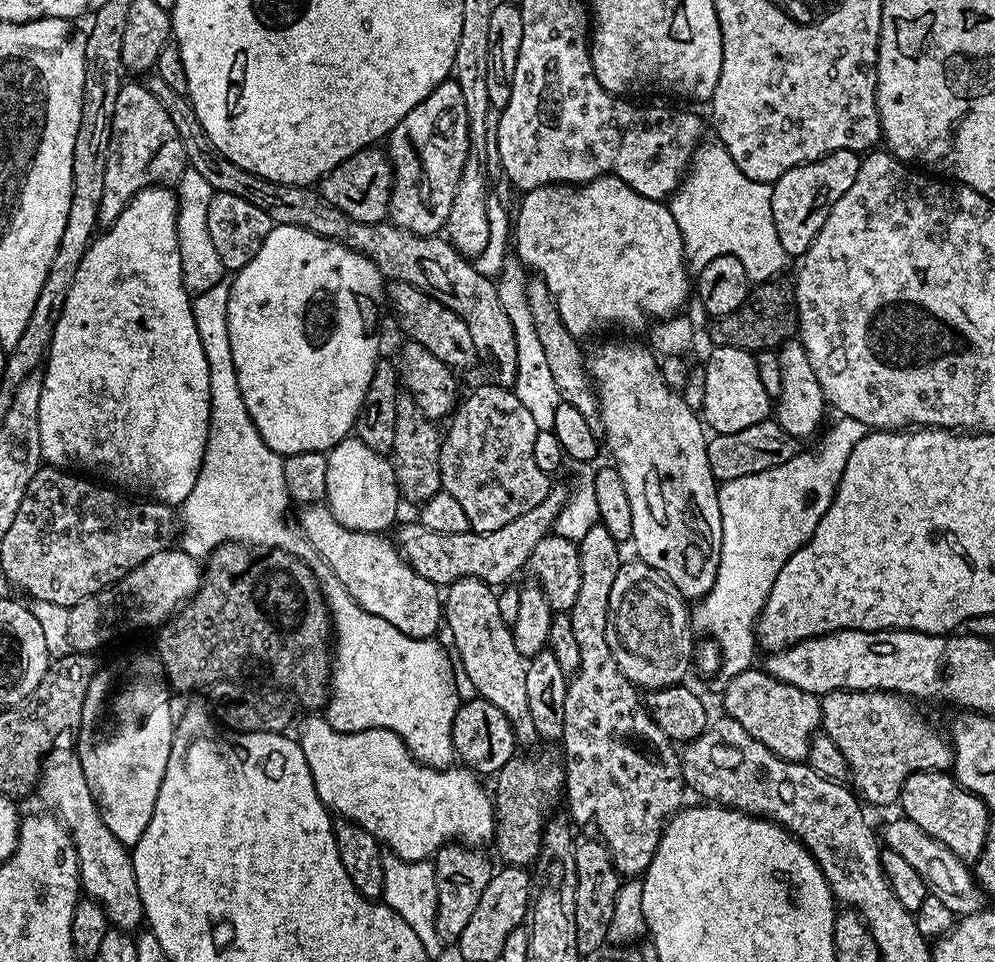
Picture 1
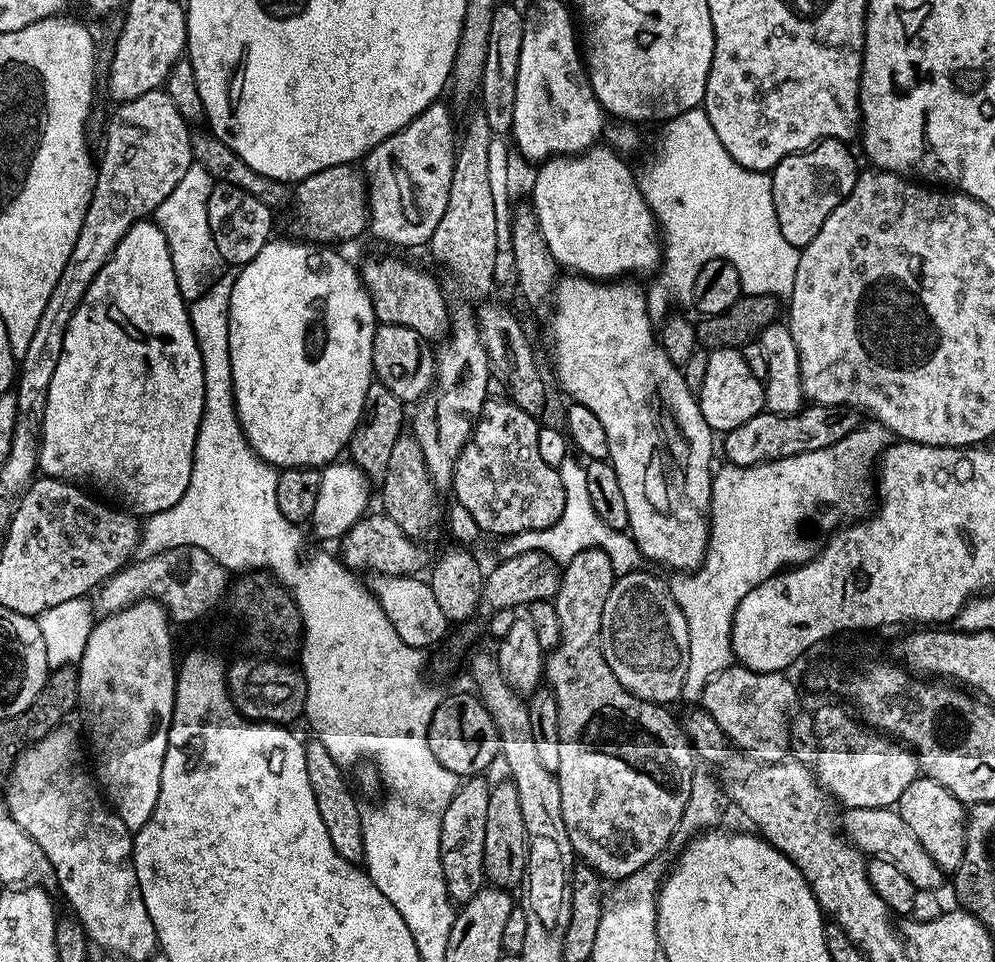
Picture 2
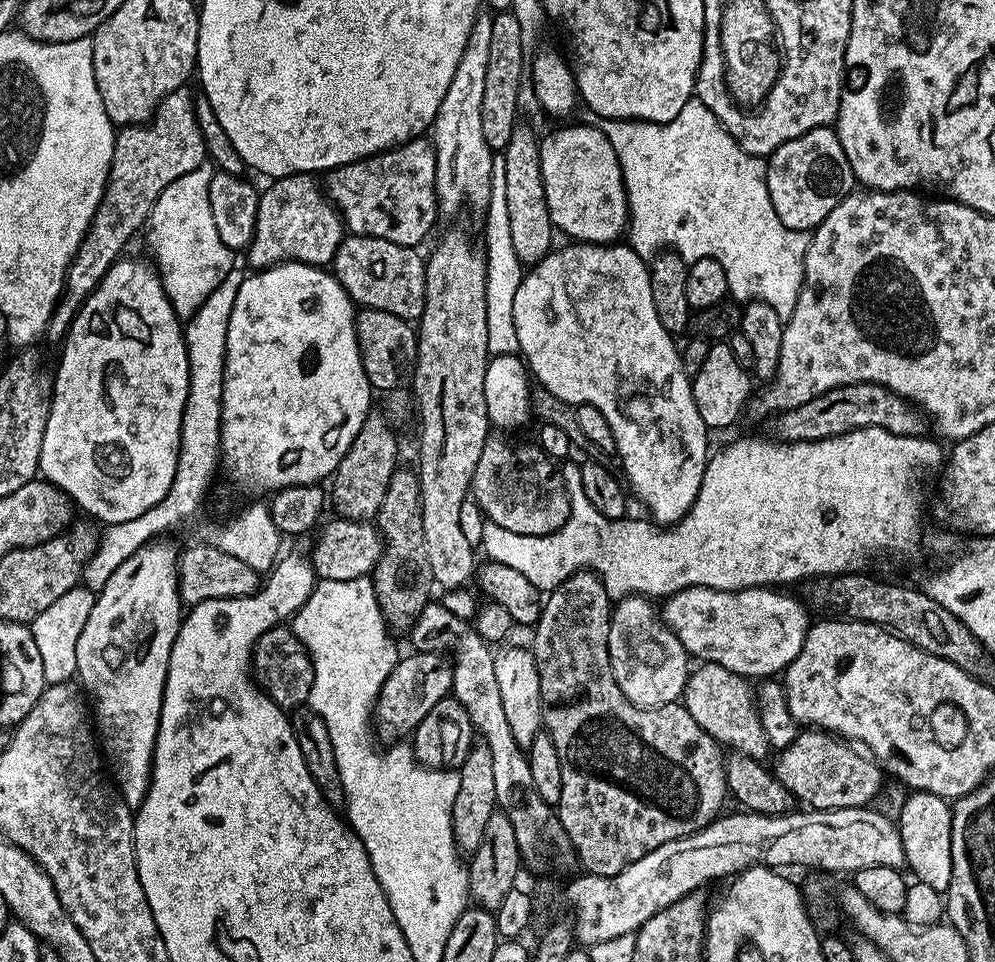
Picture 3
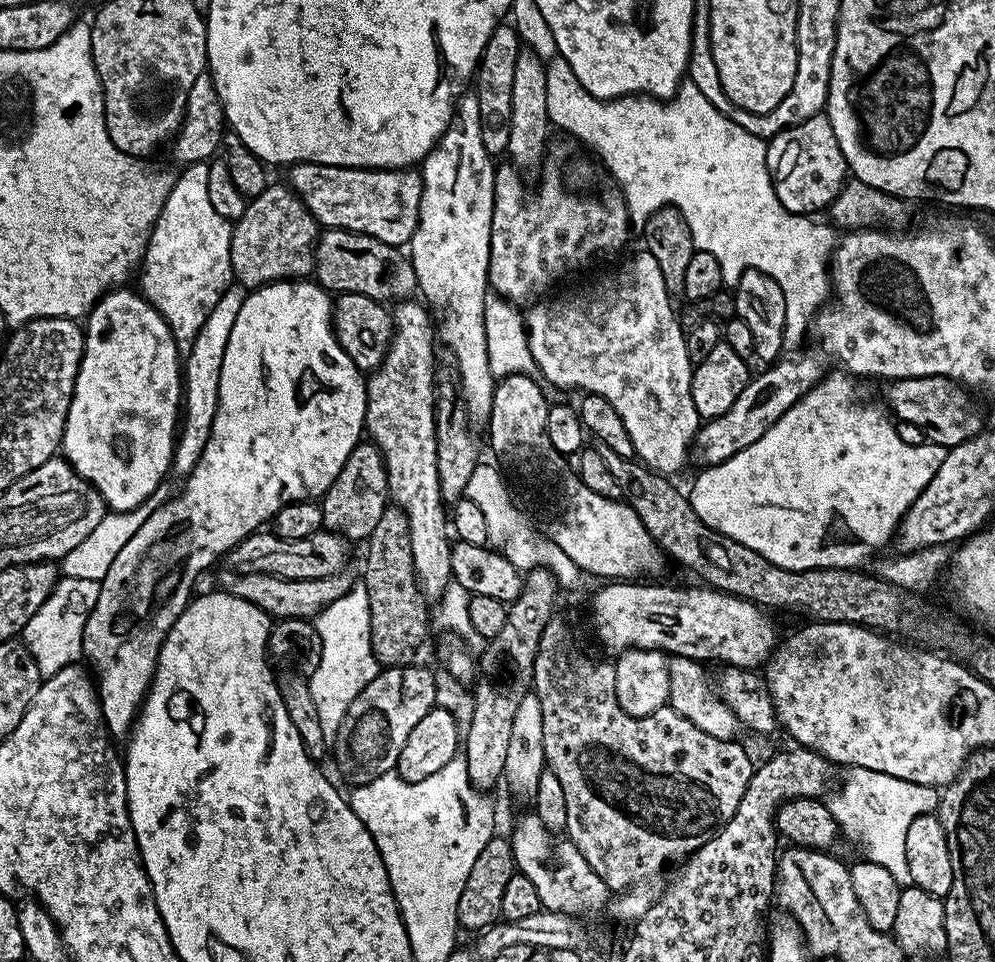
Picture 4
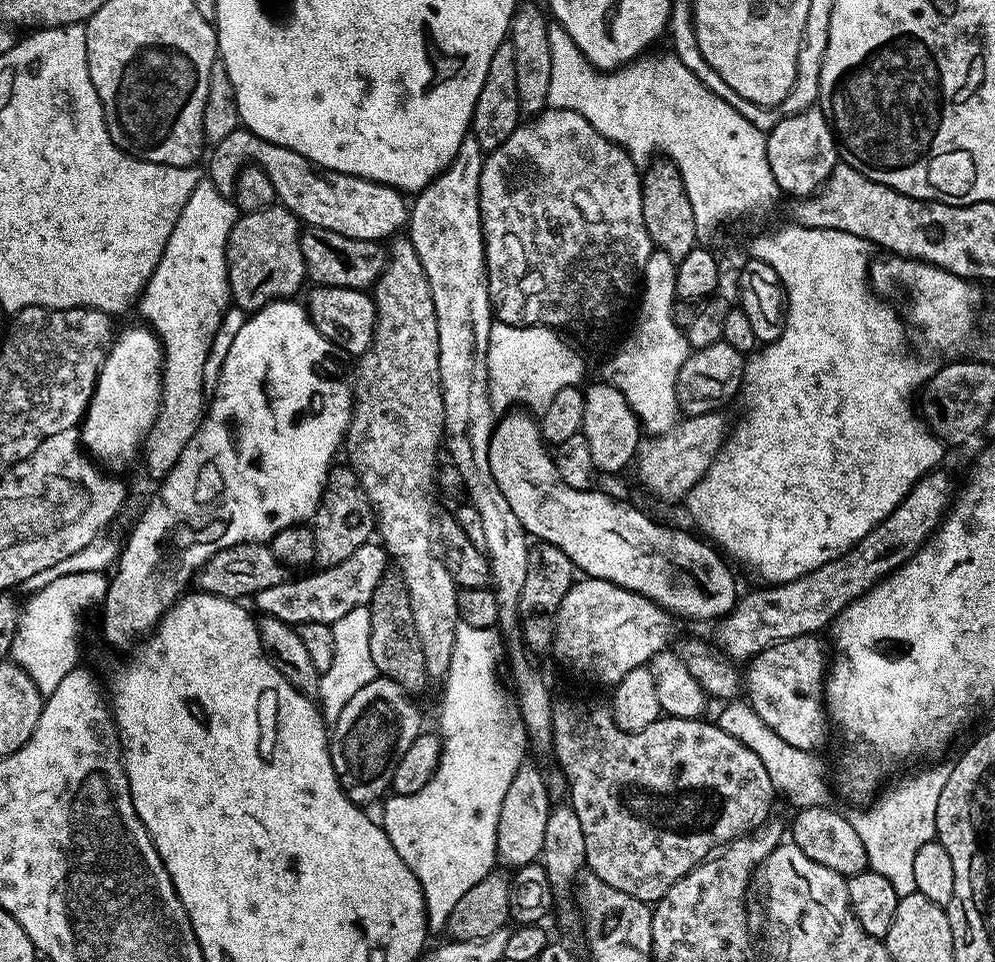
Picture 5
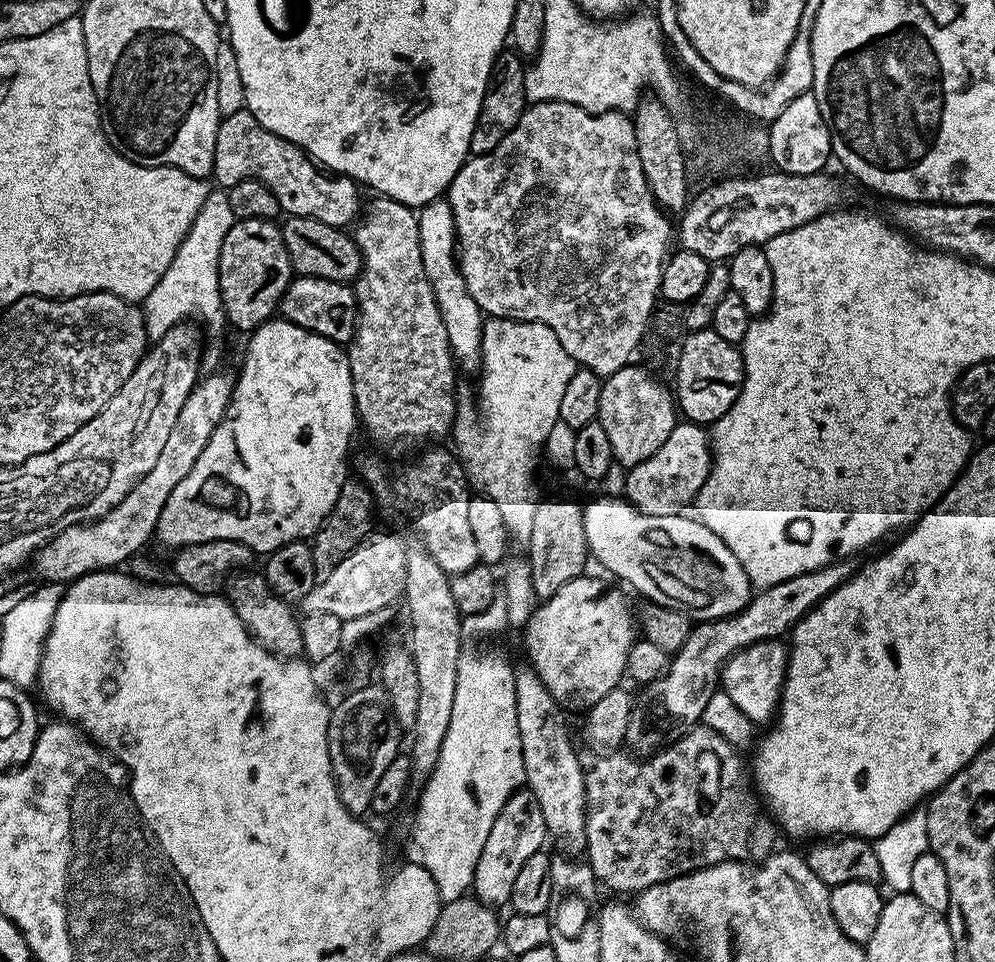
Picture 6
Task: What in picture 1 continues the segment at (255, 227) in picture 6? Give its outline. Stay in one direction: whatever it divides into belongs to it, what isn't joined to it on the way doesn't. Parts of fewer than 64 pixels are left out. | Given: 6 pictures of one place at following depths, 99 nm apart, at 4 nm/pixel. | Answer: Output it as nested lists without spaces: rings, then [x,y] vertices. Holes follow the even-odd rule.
[[[373,146],[355,152],[322,181],[324,199],[329,200],[338,210],[342,210],[342,214],[367,224],[379,224],[387,221],[390,216],[394,173],[391,160],[378,149],[379,147]]]

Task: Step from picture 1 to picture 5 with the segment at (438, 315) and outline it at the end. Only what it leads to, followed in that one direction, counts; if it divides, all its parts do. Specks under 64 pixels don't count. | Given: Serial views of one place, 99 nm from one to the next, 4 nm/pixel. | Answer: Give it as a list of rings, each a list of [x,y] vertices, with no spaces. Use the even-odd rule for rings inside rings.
[[[305,227],[300,233],[302,258],[308,271],[307,279],[313,285],[342,286],[343,288],[371,289],[384,273],[386,248],[375,240],[346,238],[346,234],[334,234],[334,230]]]

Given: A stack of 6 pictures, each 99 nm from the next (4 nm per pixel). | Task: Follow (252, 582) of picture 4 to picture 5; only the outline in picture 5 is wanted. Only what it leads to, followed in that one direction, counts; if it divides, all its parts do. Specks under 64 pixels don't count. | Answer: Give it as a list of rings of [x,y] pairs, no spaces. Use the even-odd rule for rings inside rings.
[[[369,542],[358,546],[346,562],[315,571],[297,575],[300,576],[297,580],[286,578],[278,582],[278,586],[266,586],[266,590],[256,593],[254,603],[261,608],[259,611],[263,615],[273,616],[293,626],[310,622],[336,624],[338,618],[350,614],[350,610],[371,605],[374,590],[378,590],[384,577],[389,575],[390,557],[383,543]]]

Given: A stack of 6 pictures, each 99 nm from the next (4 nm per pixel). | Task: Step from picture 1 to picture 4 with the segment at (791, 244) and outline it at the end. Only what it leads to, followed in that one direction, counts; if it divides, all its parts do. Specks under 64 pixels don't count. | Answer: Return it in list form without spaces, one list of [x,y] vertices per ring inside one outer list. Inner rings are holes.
[[[819,114],[783,128],[777,136],[767,141],[768,173],[778,194],[778,202],[786,206],[788,212],[816,214],[827,209],[849,179],[848,163],[834,138],[834,126],[830,126],[827,115]]]

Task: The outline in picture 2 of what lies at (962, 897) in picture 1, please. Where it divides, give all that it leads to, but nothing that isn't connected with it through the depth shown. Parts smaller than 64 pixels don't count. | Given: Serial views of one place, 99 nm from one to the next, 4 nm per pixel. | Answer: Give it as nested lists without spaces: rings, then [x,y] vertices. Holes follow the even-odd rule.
[[[895,807],[877,808],[874,812],[867,812],[865,808],[849,809],[846,814],[846,822],[854,826],[853,839],[862,843],[862,851],[865,857],[881,860],[884,864],[889,864],[892,868],[897,868],[906,879],[909,880],[911,887],[916,890],[936,890],[939,889],[940,876],[942,870],[934,862],[934,858],[930,858],[930,854],[926,854],[926,850],[922,846],[922,842],[918,842],[918,838],[914,834],[914,830],[910,830],[910,826],[906,826],[906,822],[900,816],[899,811]]]

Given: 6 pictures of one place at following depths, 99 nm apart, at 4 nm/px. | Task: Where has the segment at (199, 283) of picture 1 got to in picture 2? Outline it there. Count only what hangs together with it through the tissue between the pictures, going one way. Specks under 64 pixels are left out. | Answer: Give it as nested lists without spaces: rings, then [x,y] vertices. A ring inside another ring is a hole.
[[[194,162],[190,170],[182,176],[178,186],[154,213],[154,222],[166,234],[171,248],[171,261],[174,262],[175,278],[186,302],[201,297],[224,271],[224,263],[216,251],[209,226],[208,202],[214,184],[215,181],[206,168]]]

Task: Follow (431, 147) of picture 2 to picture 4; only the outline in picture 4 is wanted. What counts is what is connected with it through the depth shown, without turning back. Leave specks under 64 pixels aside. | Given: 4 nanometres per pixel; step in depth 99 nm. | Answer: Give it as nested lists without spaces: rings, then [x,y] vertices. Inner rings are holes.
[[[302,162],[287,169],[287,183],[310,210],[321,229],[337,228],[366,234],[378,242],[404,246],[418,226],[422,206],[423,175],[416,170],[386,168],[343,168]]]

